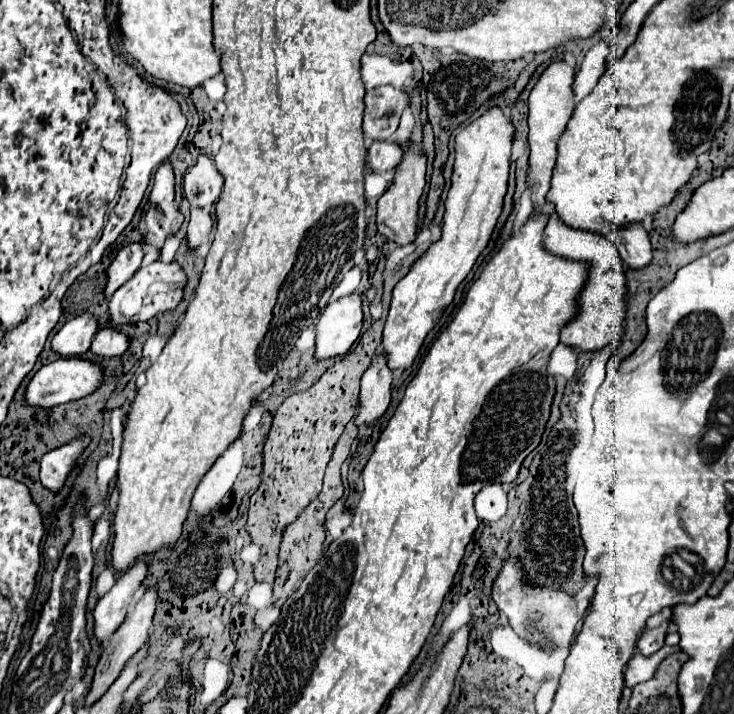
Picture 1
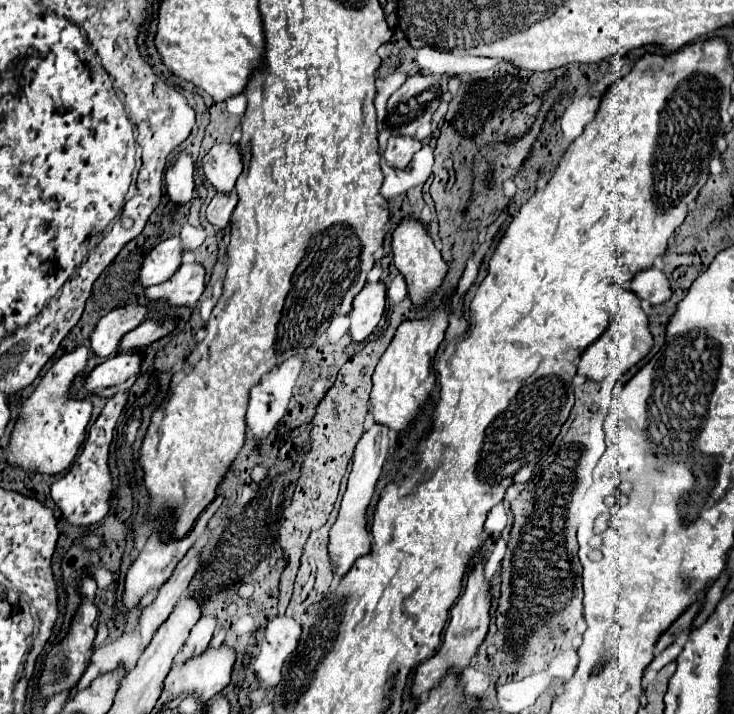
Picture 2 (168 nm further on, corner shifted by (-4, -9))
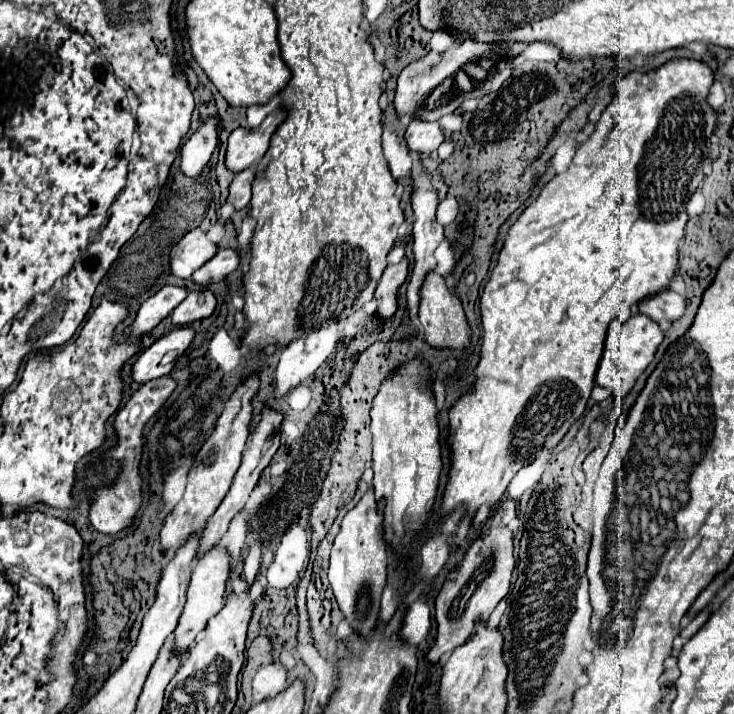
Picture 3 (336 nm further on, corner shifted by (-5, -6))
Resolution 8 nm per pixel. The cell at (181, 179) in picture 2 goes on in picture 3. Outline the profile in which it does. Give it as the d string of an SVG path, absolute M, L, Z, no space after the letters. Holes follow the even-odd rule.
M208 119L180 149L180 171L194 179L198 177L206 163L210 161L216 145L218 145L218 131L216 131L218 119Z

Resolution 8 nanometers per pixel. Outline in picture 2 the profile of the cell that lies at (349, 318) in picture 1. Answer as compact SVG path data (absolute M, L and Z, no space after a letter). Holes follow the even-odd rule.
M385 282L367 284L353 300L353 310L349 312L351 328L349 334L355 342L365 340L373 328L379 324L385 312Z

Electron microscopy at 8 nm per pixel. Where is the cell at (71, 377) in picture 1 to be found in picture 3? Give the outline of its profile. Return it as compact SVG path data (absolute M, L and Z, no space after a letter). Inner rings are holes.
M176 327L168 335L156 339L150 347L136 353L128 379L132 383L146 383L152 379L158 379L162 375L168 375L174 367L174 361L178 353L184 353L188 345L192 343L192 329L188 327Z

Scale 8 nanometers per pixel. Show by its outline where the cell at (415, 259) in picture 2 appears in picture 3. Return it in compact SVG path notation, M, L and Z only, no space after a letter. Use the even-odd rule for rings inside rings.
M430 271L428 277L424 279L420 287L420 307L418 307L418 317L424 327L426 341L432 347L454 347L454 349L464 349L470 343L470 329L462 311L462 303L458 297L454 297L448 289L448 283L444 277L440 277L436 271Z

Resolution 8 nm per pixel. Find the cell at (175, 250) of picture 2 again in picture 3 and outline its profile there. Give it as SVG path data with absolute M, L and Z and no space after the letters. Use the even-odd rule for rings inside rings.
M192 229L172 247L170 273L188 279L214 253L216 253L216 243L208 241L200 229Z

